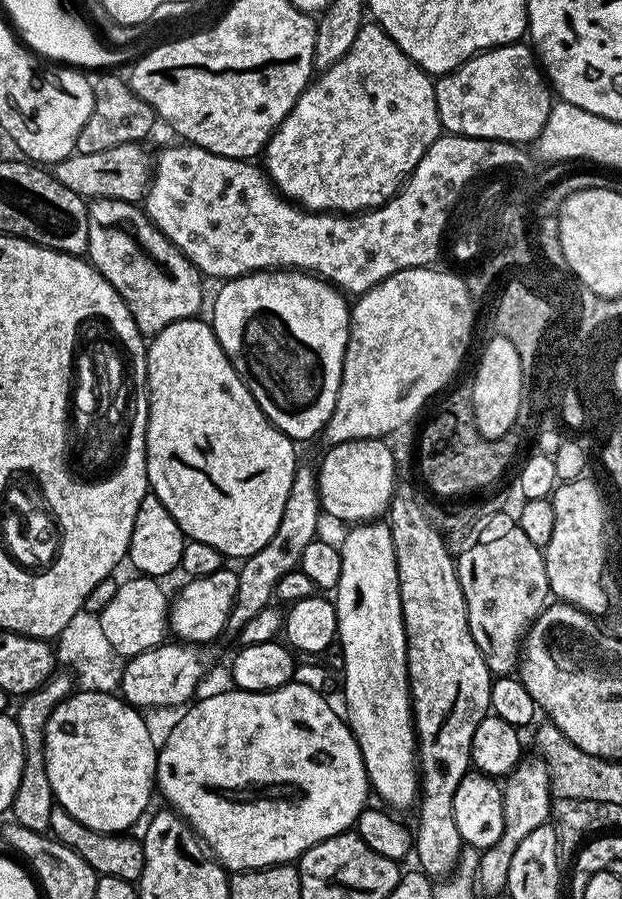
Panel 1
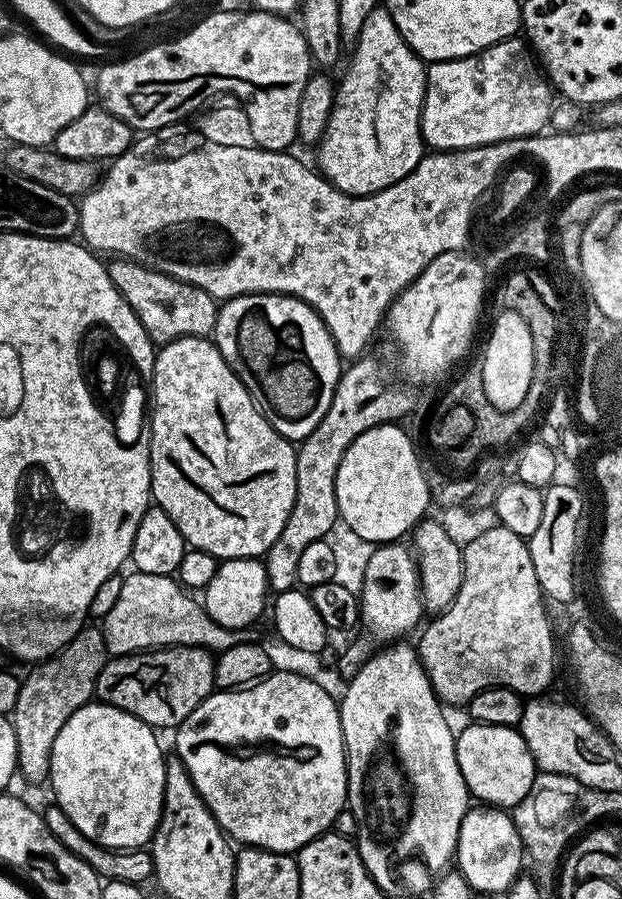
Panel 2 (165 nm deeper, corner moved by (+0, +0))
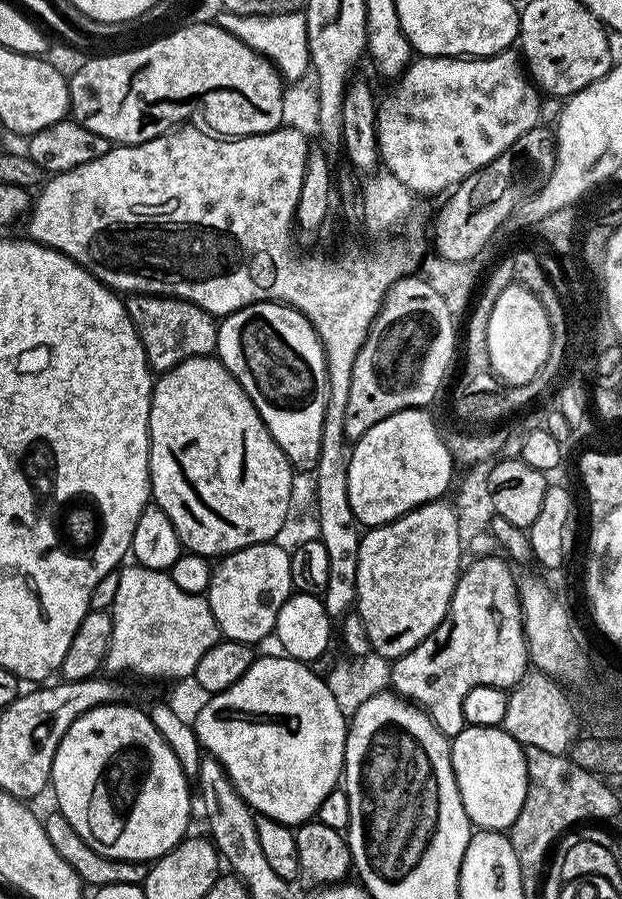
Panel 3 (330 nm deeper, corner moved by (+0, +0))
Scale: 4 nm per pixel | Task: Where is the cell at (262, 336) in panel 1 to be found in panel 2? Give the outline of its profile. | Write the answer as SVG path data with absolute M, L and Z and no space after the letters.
M263 292L257 296L235 296L232 300L223 301L223 303L219 305L216 313L214 343L222 354L222 358L226 358L228 365L235 370L237 378L246 386L246 390L251 394L252 400L260 407L260 413L267 418L270 422L270 426L274 426L274 430L280 436L285 436L287 440L293 442L305 440L314 430L314 426L318 426L318 422L322 422L326 410L330 410L330 398L334 398L334 390L340 380L342 357L340 352L336 349L332 335L326 330L326 326L322 322L320 315L316 313L309 304L302 302L298 297Z

